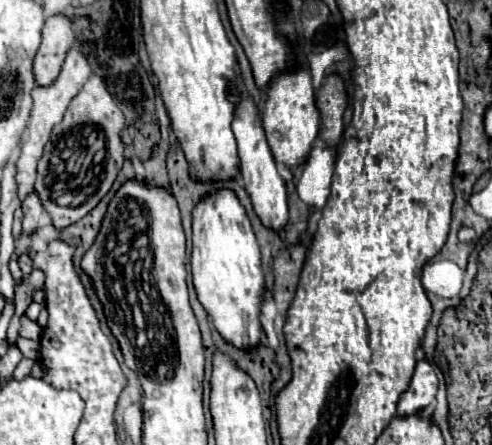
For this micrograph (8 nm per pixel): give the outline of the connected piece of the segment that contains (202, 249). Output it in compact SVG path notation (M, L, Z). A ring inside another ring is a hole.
M219 190L207 196L193 210L191 272L197 298L221 338L233 348L255 350L263 338L259 316L263 294L267 292L265 272L261 268L261 252L251 222L231 190Z

